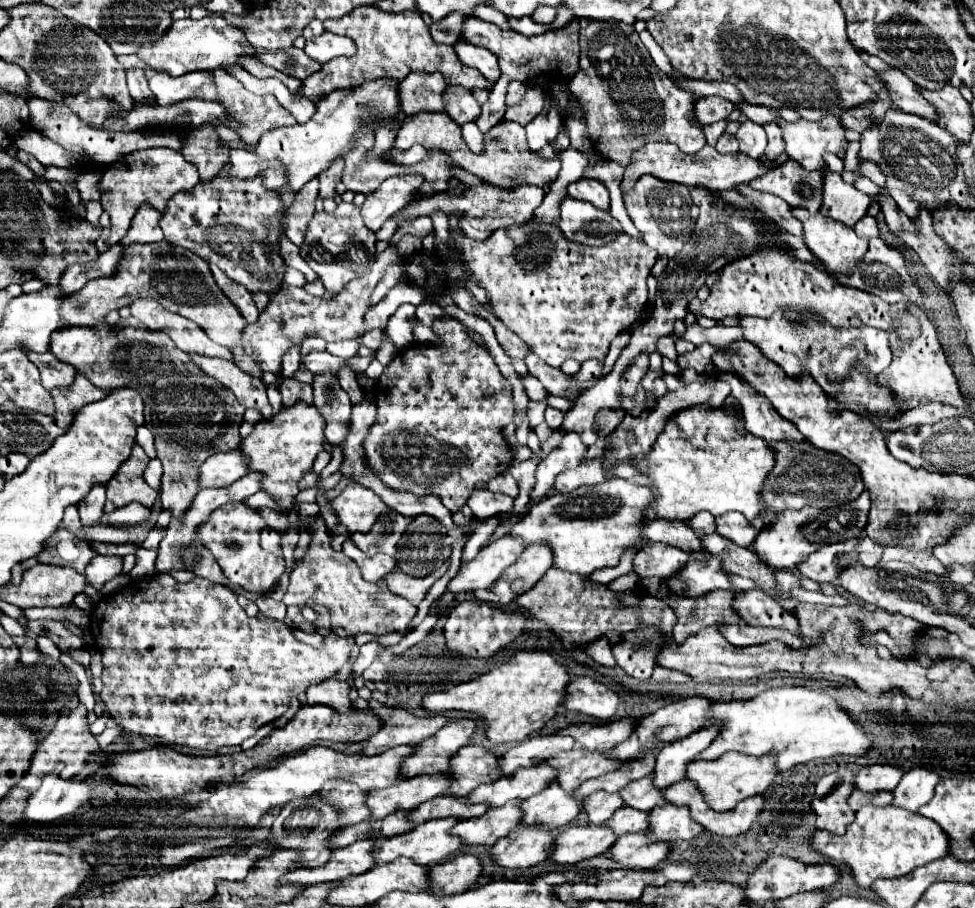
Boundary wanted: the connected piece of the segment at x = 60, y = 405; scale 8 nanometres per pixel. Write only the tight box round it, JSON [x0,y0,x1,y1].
[50,373,108,429]

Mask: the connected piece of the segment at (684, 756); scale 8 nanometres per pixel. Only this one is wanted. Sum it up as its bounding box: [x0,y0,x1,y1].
[652,727,716,789]

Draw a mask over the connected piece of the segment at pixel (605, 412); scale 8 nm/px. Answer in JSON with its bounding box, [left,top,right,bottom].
[594,409,623,437]

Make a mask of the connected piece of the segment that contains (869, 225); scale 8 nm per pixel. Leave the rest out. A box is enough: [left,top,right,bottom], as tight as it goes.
[854,215,880,237]

